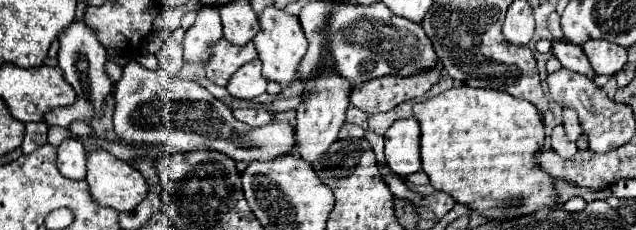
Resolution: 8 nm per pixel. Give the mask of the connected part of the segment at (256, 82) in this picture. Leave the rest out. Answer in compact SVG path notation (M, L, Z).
M258 59L242 65L228 83L228 93L236 99L254 99L262 93L266 93L266 79L260 75L260 63Z

